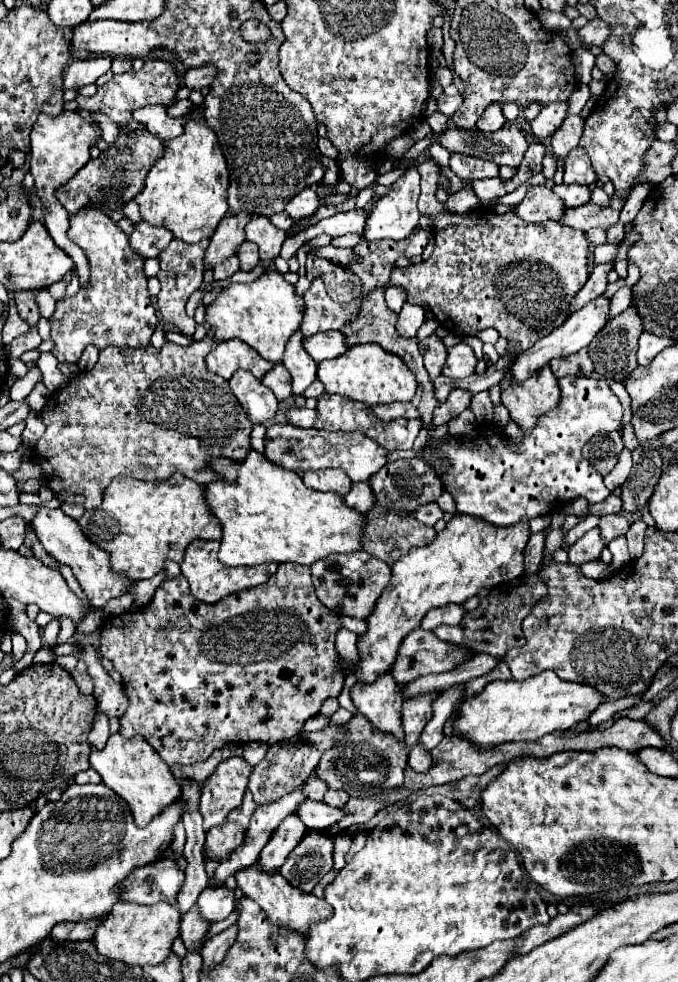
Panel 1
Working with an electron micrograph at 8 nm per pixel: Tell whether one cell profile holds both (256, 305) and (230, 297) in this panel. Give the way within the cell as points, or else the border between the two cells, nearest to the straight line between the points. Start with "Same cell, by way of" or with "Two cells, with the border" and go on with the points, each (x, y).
Same cell, by way of (254, 303), (236, 307)

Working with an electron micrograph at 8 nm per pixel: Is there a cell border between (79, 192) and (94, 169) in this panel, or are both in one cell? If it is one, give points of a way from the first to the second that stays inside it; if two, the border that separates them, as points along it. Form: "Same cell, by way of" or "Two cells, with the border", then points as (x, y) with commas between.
Same cell, by way of (84, 178)

